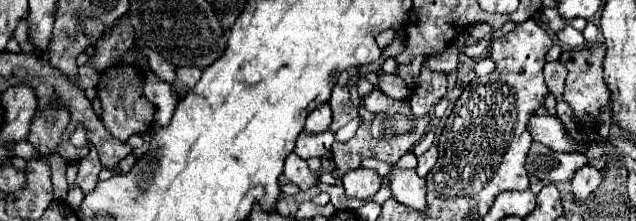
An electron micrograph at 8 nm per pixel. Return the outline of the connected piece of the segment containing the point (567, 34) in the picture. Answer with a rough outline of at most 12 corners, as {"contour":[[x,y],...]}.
{"contour":[[573,26],[557,34],[561,46],[581,48],[585,38]]}

